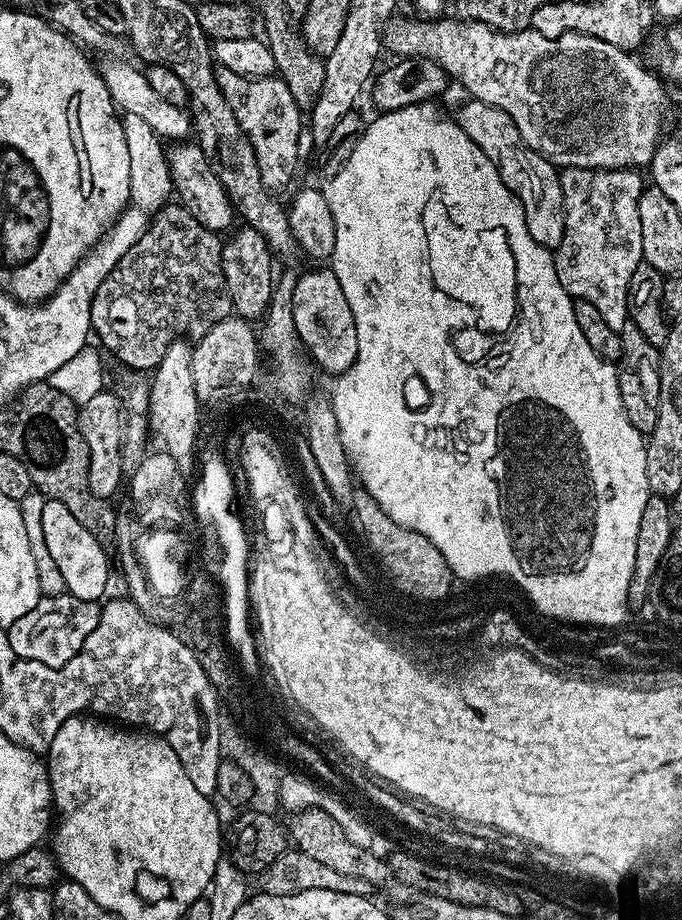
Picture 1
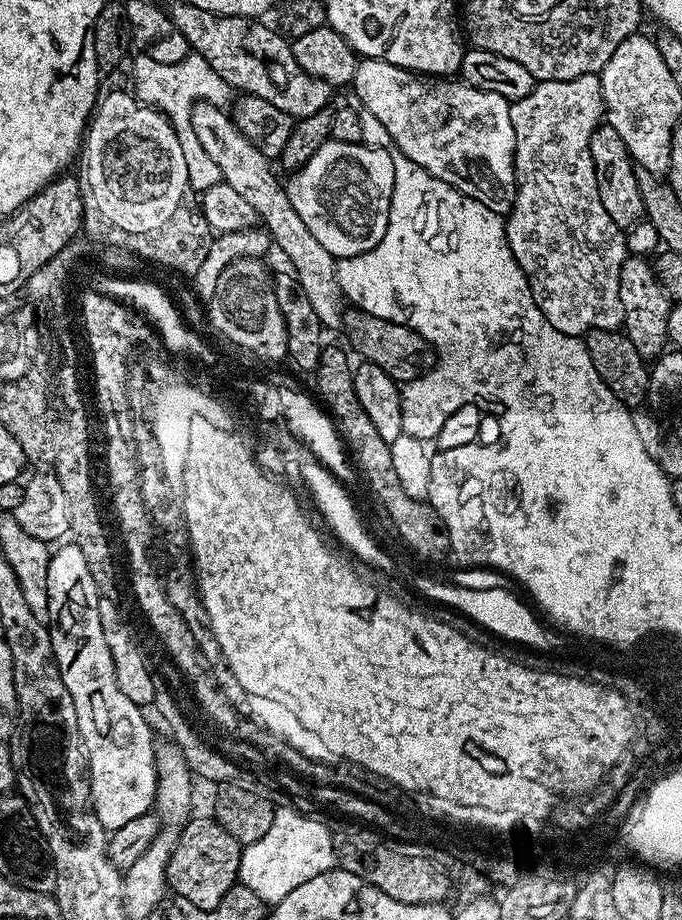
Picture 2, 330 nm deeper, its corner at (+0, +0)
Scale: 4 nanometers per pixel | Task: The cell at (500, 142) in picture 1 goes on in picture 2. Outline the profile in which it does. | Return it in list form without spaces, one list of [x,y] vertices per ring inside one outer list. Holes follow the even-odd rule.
[[[367,58],[357,63],[351,87],[356,88],[362,107],[386,126],[399,155],[422,166],[433,180],[446,182],[490,210],[501,214],[512,211],[516,143],[510,122],[512,106],[502,94],[486,94],[486,90],[474,90],[456,78],[421,74]]]

